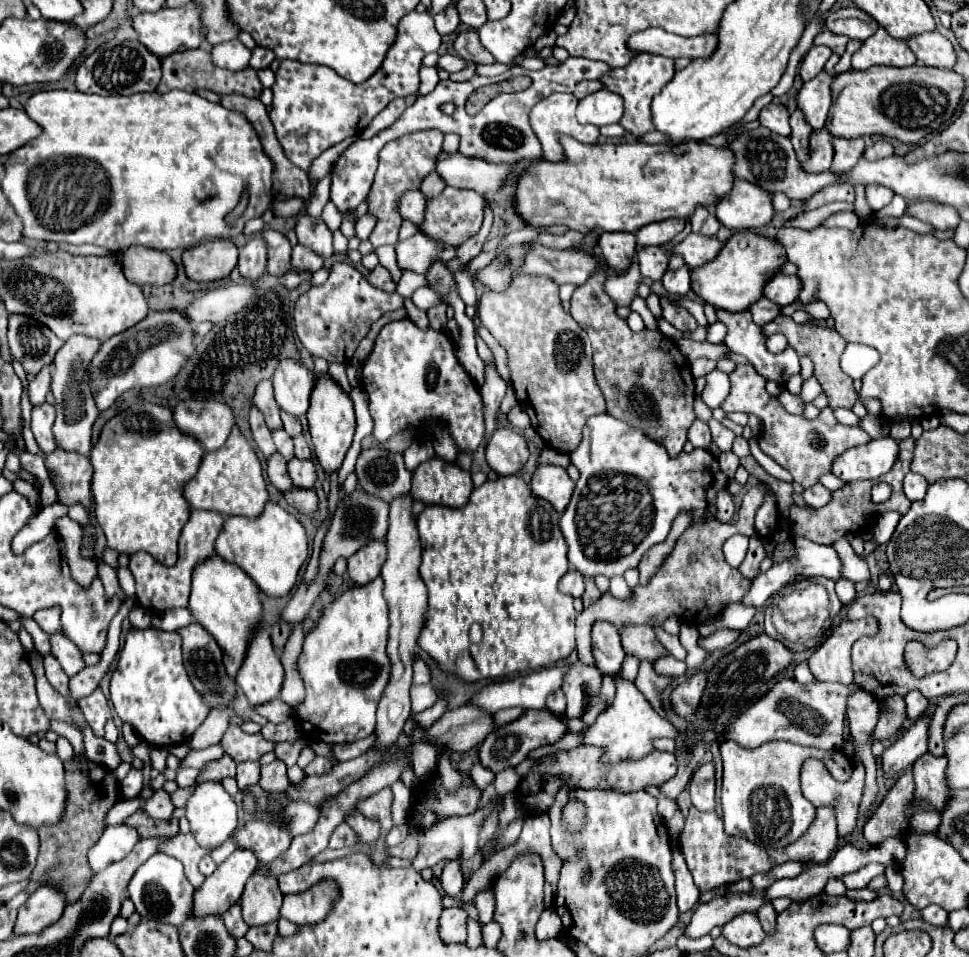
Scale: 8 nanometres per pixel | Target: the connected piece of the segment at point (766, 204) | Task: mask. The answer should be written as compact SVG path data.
M737 179L735 191L731 191L731 195L727 195L727 199L715 207L715 213L725 227L733 231L747 231L769 225L773 221L775 209L767 191Z

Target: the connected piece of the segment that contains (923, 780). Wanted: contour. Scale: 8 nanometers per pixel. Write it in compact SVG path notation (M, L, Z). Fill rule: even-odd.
M931 753L921 755L921 757L913 763L913 777L915 777L915 799L913 799L913 803L915 803L917 799L923 799L925 805L935 807L935 809L939 809L939 811L943 809L943 803L945 803L945 799L947 799L947 795L949 795L949 789L947 789L947 785L943 783L943 779L945 779L945 765L947 765L947 761L945 761L943 757L935 757L935 755L931 755Z

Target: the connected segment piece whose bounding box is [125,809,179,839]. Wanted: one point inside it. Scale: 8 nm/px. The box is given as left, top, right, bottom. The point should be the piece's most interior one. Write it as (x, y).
(148, 827)

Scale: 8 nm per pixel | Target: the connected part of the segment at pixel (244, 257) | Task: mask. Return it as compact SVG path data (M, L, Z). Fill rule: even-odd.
M261 237L251 239L241 251L239 251L239 273L245 279L259 279L265 273L265 265L267 265L267 249Z

